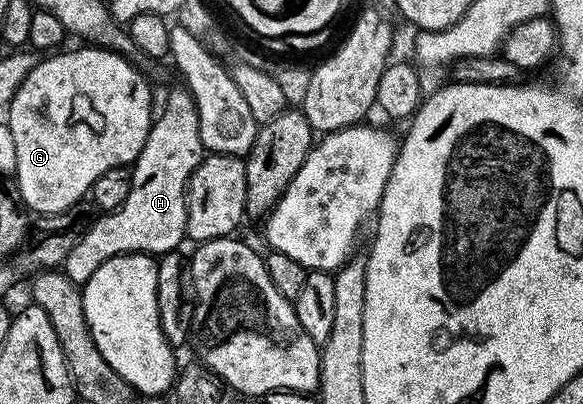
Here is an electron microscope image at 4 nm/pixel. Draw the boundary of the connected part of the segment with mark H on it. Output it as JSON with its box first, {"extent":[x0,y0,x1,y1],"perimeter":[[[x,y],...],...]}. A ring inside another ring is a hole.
{"extent":[61,92,204,286],"perimeter":[[[190,92],[169,93],[163,113],[154,117],[149,138],[145,138],[145,146],[130,169],[132,184],[128,197],[119,208],[104,211],[92,219],[61,265],[67,277],[82,286],[114,256],[141,252],[158,258],[164,252],[176,251],[187,235],[187,183],[204,155],[201,130],[197,126],[197,106]]]}

